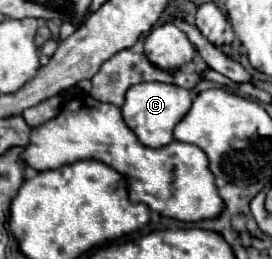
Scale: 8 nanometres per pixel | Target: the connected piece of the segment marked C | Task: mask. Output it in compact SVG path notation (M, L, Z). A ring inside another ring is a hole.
M139 83L133 85L125 95L125 105L121 107L125 123L133 129L139 141L147 147L163 147L173 141L175 125L187 115L193 105L193 95L187 89L167 83Z

